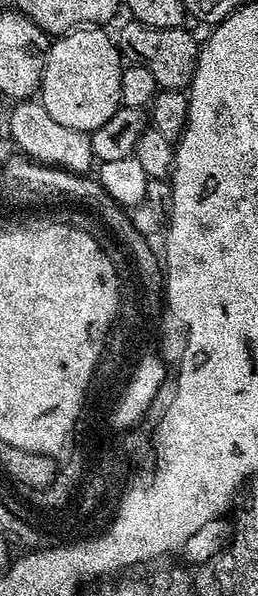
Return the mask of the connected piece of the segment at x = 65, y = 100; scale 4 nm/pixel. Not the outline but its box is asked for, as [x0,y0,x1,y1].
[40,25,124,133]

